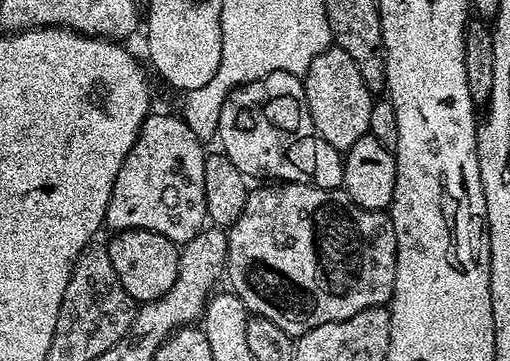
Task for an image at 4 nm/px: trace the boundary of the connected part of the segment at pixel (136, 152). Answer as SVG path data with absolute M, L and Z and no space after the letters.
M152 111L145 118L141 130L137 134L137 142L133 142L133 150L125 158L121 170L117 170L117 182L113 182L113 194L107 207L106 227L112 233L125 230L149 230L153 234L161 234L173 243L185 245L197 233L204 231L207 220L205 206L205 144L189 130L182 115L170 116L167 112Z

